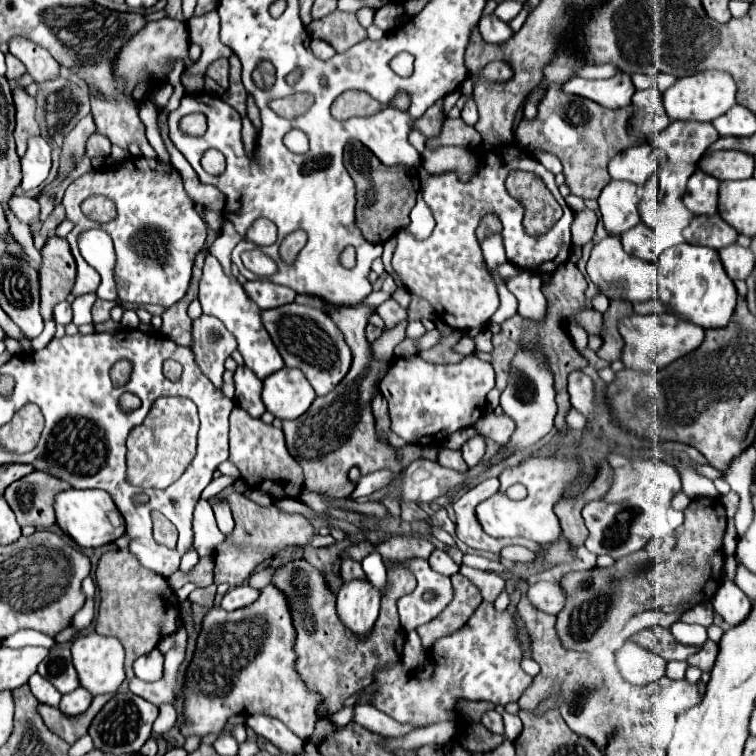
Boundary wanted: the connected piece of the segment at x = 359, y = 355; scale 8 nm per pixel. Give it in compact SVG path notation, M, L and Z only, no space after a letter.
M341 307L331 313L331 319L343 331L347 345L353 353L353 363L343 377L343 381L327 393L327 397L317 397L307 413L303 413L295 421L283 421L285 441L291 457L301 465L305 475L305 487L311 491L325 491L331 497L349 497L355 489L355 481L349 479L349 471L353 467L359 469L361 475L375 473L379 469L389 469L399 473L415 459L437 459L437 447L417 447L405 445L401 449L393 449L385 441L379 439L375 431L375 417L371 411L371 401L379 393L379 381L387 375L389 361L379 361L373 357L369 341L365 337L365 325L373 309L369 307Z

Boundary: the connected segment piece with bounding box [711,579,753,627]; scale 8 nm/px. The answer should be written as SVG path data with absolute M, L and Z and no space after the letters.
M723 581L723 585L719 587L719 591L715 593L715 597L711 599L713 609L731 625L739 625L741 621L747 619L747 615L751 613L751 601L747 599L747 595L733 583L733 581Z

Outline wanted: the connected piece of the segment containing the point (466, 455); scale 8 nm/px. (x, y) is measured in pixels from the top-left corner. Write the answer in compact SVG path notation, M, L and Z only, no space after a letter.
M475 435L473 439L469 439L469 441L463 445L461 453L463 453L463 459L465 459L465 463L467 463L469 467L481 463L481 461L483 461L483 455L485 455L485 441L483 441L483 437L481 437L481 435Z

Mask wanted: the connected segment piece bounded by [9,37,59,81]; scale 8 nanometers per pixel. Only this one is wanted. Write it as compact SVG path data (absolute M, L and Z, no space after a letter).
M13 37L9 41L9 53L13 53L27 67L27 73L35 81L51 79L59 71L59 63L51 57L51 53L47 53L47 49L23 37Z

